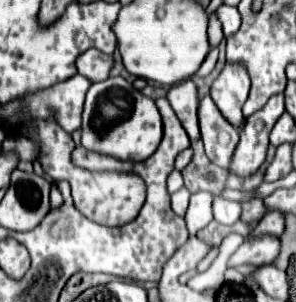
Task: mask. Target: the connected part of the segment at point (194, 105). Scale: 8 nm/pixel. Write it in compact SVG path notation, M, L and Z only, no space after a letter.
M192 80L174 84L168 90L168 100L170 100L176 116L180 118L184 130L188 132L190 140L198 140L200 138L200 130L198 130L198 94L196 94L196 84Z

